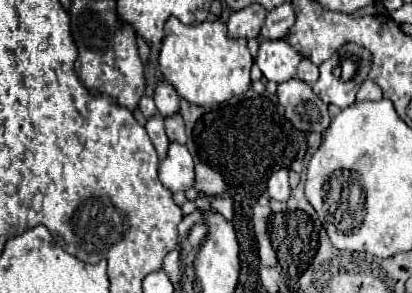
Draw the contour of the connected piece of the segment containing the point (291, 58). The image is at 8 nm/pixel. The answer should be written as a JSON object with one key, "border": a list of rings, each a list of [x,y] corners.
{"border":[[[264,41],[260,45],[256,63],[268,81],[284,83],[296,77],[296,67],[302,55],[286,41]]]}

